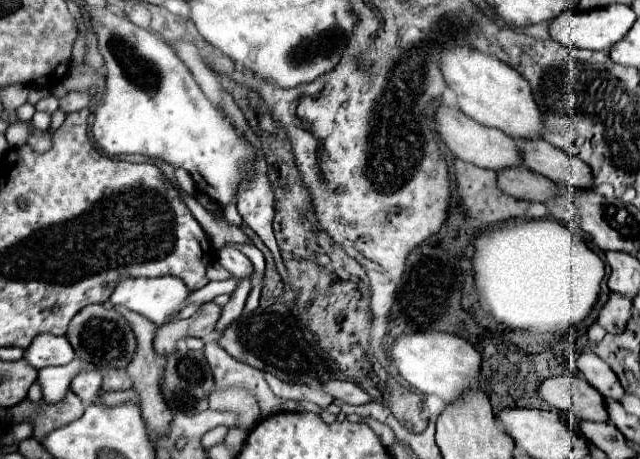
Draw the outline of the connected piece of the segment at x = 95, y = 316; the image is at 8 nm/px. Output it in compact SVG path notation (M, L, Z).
M92 304L80 310L80 314L76 314L76 318L70 322L66 338L72 344L78 360L94 364L100 370L106 368L126 370L126 366L132 362L136 354L136 336L126 318L114 308L106 310L102 304Z

